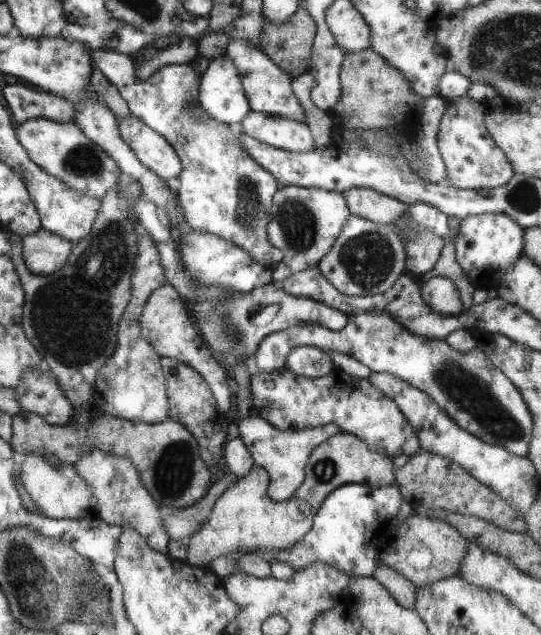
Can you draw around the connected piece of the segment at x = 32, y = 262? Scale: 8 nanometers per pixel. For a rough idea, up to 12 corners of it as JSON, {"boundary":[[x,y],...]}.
{"boundary":[[41,229],[22,237],[23,262],[33,275],[67,263],[69,240]]}

